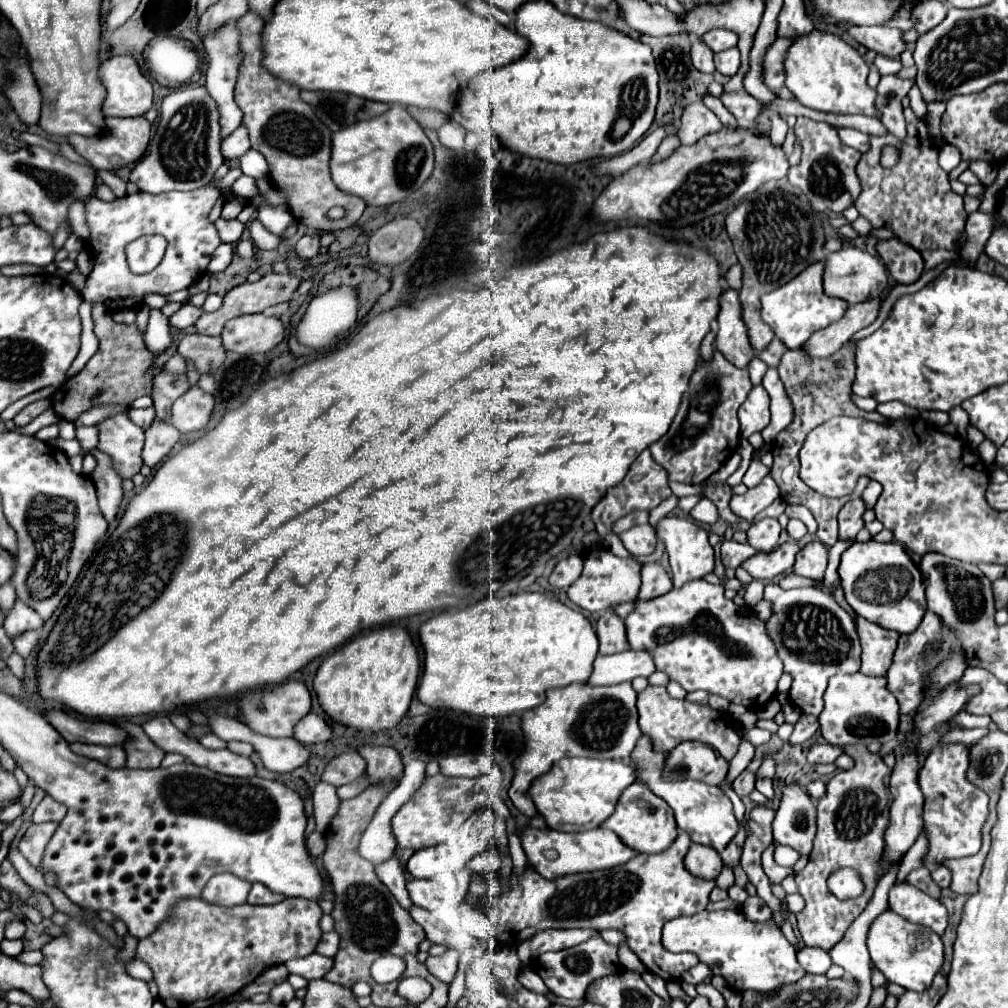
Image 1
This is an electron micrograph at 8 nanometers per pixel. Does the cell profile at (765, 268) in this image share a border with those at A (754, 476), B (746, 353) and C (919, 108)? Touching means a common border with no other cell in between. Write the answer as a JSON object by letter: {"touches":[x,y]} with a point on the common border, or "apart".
{"A":"apart","B":{"touches":[744,324]},"C":"apart"}

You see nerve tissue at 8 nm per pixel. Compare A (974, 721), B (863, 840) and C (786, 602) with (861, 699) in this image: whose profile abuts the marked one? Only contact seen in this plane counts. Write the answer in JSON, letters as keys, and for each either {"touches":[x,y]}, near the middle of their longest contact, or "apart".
{"A":"apart","B":{"touches":[855,743]},"C":{"touches":[827,684]}}

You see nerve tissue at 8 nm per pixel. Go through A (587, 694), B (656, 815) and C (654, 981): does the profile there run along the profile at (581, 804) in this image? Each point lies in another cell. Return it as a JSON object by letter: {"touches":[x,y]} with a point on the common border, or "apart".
{"A":{"touches":[560,759]},"B":{"touches":[616,802]},"C":"apart"}

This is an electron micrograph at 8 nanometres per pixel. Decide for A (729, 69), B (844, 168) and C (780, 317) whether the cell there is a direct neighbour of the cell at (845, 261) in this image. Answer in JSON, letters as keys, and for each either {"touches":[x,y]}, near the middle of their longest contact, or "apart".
{"A":"apart","B":"apart","C":{"touches":[826,293]}}

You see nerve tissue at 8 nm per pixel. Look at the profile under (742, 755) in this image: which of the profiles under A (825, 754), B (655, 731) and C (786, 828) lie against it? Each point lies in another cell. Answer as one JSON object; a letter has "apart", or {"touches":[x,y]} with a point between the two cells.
{"A":"apart","B":{"touches":[737,748]},"C":"apart"}

